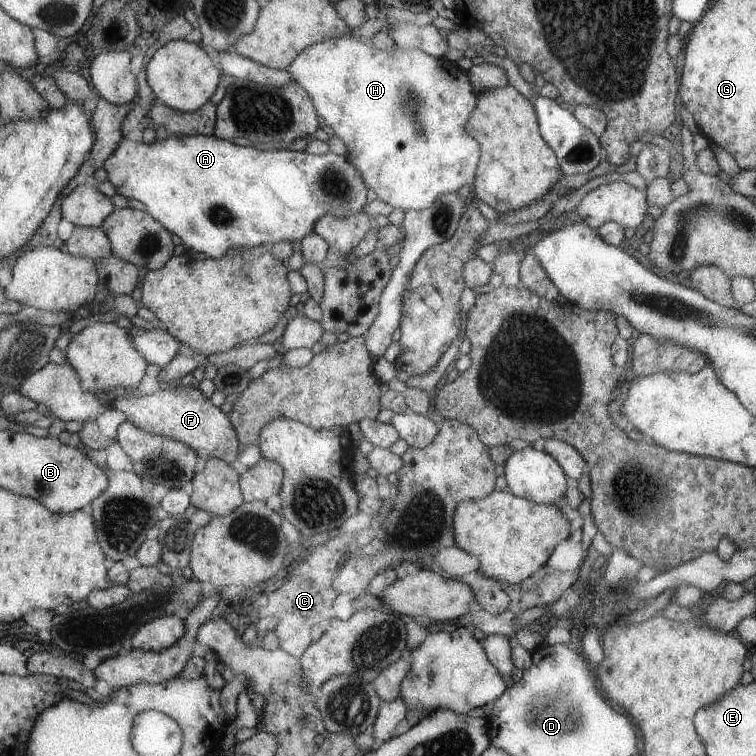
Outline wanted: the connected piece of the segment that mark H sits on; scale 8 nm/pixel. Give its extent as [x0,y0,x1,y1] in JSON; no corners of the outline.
[285,34,480,211]

